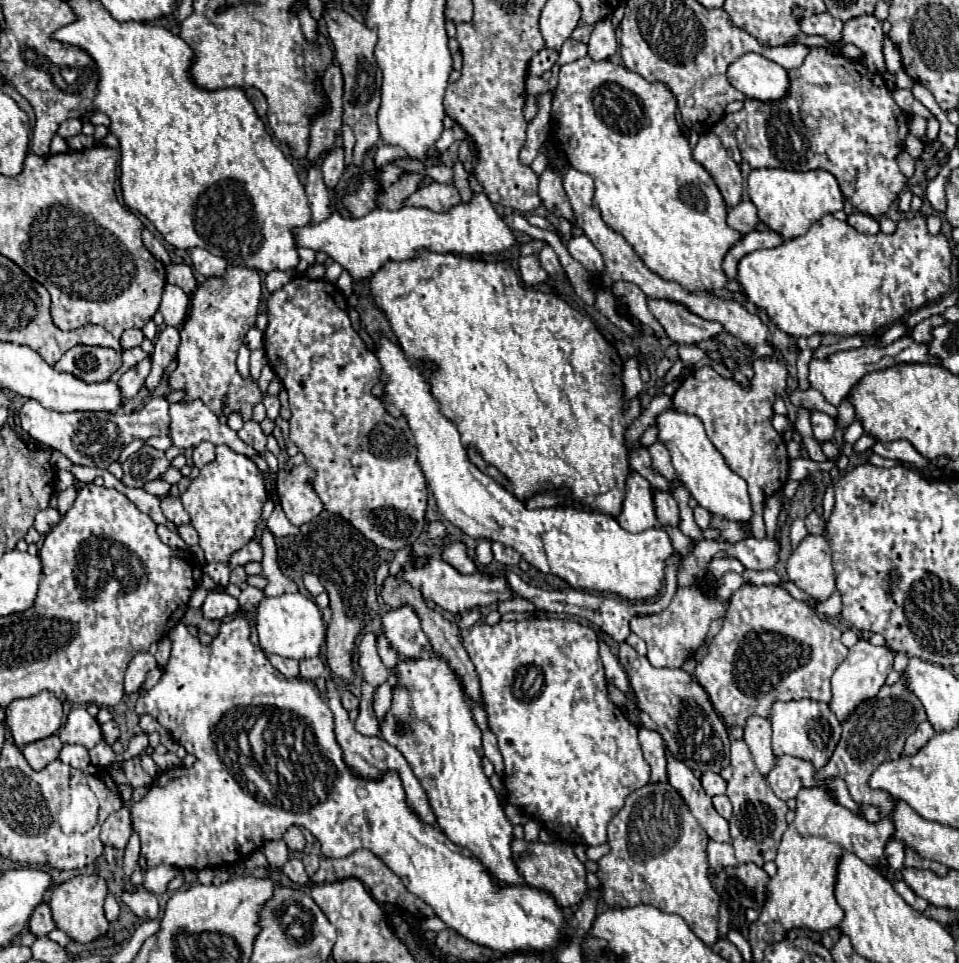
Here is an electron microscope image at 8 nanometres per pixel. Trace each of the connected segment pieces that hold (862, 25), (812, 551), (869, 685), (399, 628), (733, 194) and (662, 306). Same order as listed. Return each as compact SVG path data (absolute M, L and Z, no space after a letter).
M856 17L856 21L848 21L844 25L844 39L836 45L852 43L862 51L862 65L874 73L884 73L886 63L882 55L882 43L884 43L884 31L882 23L874 17Z
M808 535L794 547L786 571L790 581L816 601L826 601L836 591L830 547L820 535Z
M860 639L848 651L848 657L838 665L838 669L832 675L832 703L830 703L830 709L836 713L836 717L840 721L844 721L844 717L848 717L848 713L860 701L868 699L868 697L874 697L878 693L878 689L884 685L888 673L892 671L892 661L894 661L894 653L888 647L876 647L876 645L870 645L864 639Z
M408 607L392 609L382 617L382 633L400 657L416 657L424 645L430 645L420 627L420 619Z
M712 131L702 133L698 145L692 149L692 157L710 173L724 195L726 205L736 207L742 195L742 175L740 167L732 161L732 157L728 157L720 139Z
M648 297L648 309L664 327L668 339L678 345L698 345L700 341L712 339L724 331L720 321L706 321L688 311L682 303L674 303L670 299Z

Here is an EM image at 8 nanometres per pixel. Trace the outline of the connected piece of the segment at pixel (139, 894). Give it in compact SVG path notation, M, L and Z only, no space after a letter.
M144 889L138 891L130 891L122 895L124 903L140 917L140 919L156 919L158 917L158 899L154 893L148 893Z

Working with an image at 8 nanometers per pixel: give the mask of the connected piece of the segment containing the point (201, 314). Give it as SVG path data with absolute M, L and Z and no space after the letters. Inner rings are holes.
M228 265L226 273L222 277L208 277L196 289L196 293L192 297L192 307L190 307L188 319L182 323L182 331L180 331L178 367L170 375L172 389L186 389L188 391L184 401L202 399L216 415L220 415L220 413L228 415L232 409L240 409L240 413L244 413L244 421L248 421L252 417L252 407L258 401L262 401L262 393L254 381L246 381L240 377L240 373L236 371L236 355L242 345L242 337L256 321L258 303L260 303L260 289L262 289L262 283L260 283L258 271L248 269L248 267L236 267L236 265ZM224 395L228 395L226 407L222 407Z

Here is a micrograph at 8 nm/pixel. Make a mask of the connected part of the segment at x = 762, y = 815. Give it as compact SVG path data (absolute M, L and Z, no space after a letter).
M732 739L732 751L730 751L730 763L732 763L732 779L728 781L726 795L734 805L734 817L730 819L730 833L732 833L732 845L736 859L740 863L754 863L762 867L768 861L774 861L776 849L780 845L782 833L786 831L786 813L788 807L782 799L778 799L766 779L758 773L752 753L744 741Z

